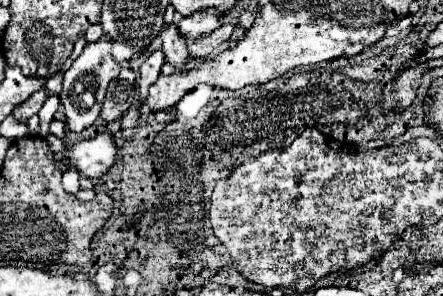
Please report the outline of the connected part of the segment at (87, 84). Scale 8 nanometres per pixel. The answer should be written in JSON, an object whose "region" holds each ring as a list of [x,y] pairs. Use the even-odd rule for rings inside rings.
{"region":[[[106,37],[98,39],[96,43],[88,43],[84,47],[82,55],[64,73],[64,89],[60,93],[60,101],[62,101],[64,113],[66,113],[66,125],[70,131],[80,133],[82,129],[96,123],[96,119],[100,117],[102,105],[104,105],[104,95],[106,95],[108,83],[112,79],[116,79],[118,73],[120,73],[120,65],[114,63],[114,59],[110,55],[110,41]]]}

